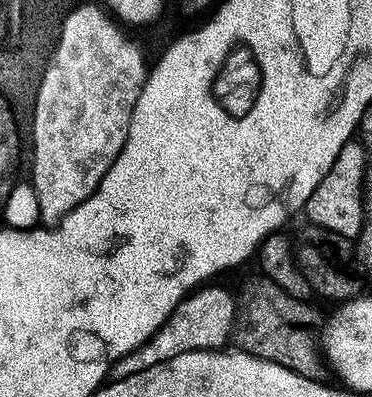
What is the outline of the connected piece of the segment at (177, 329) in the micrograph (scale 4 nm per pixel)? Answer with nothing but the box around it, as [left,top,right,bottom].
[111,286,237,380]

